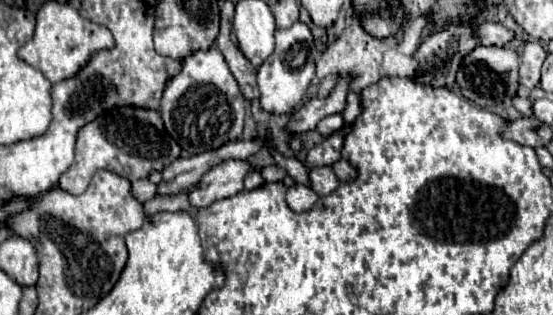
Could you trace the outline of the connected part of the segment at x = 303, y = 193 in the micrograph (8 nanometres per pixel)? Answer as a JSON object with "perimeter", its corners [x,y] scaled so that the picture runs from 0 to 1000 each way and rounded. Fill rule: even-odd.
{"perimeter":[[[528,587],[517,613],[517,644],[524,651],[528,670],[546,676],[564,663],[564,651],[575,638],[575,619],[557,594],[557,587]]]}

